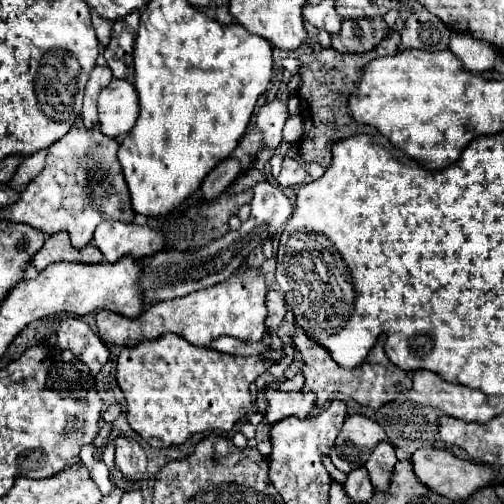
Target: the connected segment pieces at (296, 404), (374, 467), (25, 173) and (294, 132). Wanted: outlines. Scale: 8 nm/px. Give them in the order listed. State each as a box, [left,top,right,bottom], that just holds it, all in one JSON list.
[[265,387,315,423],[365,441,397,491],[9,149,47,191],[283,117,303,143]]

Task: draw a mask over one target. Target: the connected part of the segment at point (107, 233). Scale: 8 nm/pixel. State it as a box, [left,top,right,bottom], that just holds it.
[91,221,165,263]

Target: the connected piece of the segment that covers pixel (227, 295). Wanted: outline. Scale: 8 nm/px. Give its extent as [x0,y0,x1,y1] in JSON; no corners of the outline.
[95,265,267,347]

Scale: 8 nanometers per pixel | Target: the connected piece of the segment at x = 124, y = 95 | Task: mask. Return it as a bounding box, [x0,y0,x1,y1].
[99,79,139,139]

